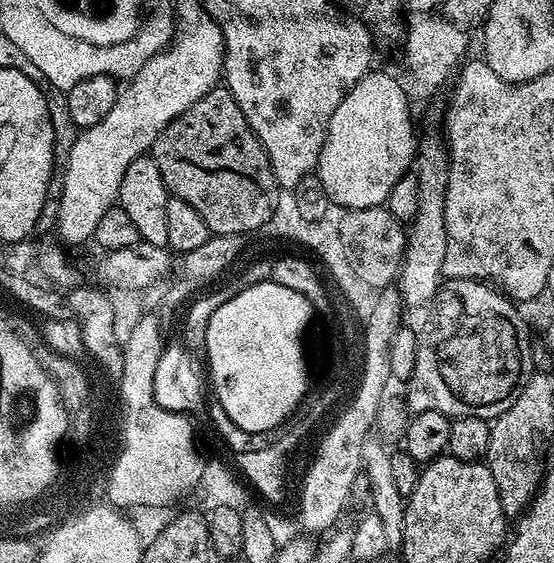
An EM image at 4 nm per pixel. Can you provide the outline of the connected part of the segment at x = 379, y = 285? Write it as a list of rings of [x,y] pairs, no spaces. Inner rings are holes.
[[[386,205],[344,209],[340,214],[343,215],[339,218],[338,249],[344,250],[357,276],[373,288],[386,291],[398,279],[403,253],[406,252],[408,231],[404,223],[397,221],[387,211]]]

